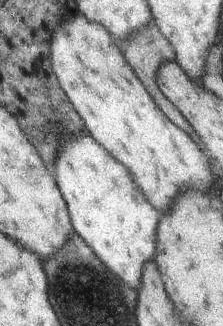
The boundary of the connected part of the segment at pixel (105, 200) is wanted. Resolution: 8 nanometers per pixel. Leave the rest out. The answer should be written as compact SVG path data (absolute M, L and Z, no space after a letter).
M80 133L78 137L68 137L68 141L62 143L58 153L60 155L56 156L51 169L66 199L74 231L93 249L104 265L112 270L112 274L116 274L127 286L138 291L138 286L142 283L144 264L152 260L155 255L155 233L162 219L160 213L133 180L129 169L110 155L100 143L96 143L88 133Z

